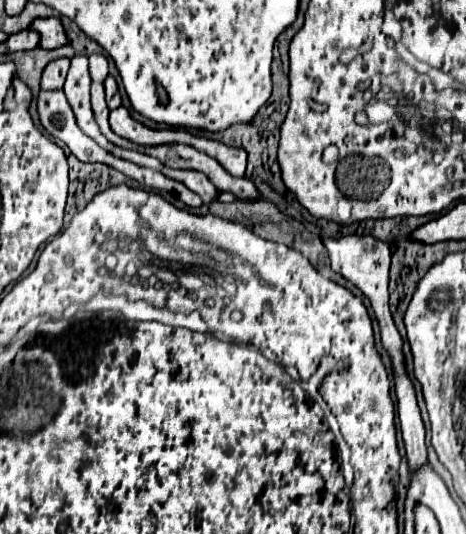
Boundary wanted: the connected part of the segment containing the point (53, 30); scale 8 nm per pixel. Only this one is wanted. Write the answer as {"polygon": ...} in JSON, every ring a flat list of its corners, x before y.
{"polygon":[[37,17,31,23,31,29,41,35,39,47,43,47,43,49,57,49,57,47,67,43,67,37,65,37,65,31,61,27,61,21,55,19,55,17,43,17,43,19]]}

